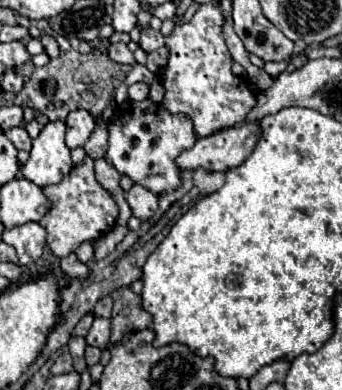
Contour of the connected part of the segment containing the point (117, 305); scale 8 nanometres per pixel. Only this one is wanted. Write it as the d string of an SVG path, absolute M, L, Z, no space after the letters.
M117 288L111 292L113 316L111 316L111 342L119 342L125 332L137 332L151 328L153 318L141 308L141 296L131 288Z

